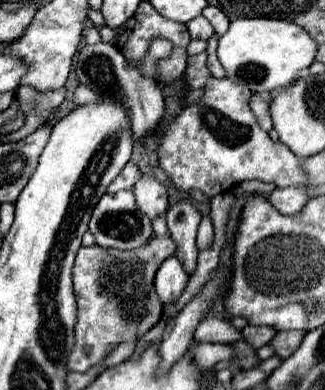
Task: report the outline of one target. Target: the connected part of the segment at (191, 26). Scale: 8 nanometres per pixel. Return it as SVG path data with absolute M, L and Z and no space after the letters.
M198 16L198 18L190 20L190 22L186 24L186 28L188 28L188 32L190 32L192 38L208 40L208 38L214 34L214 28L210 26L210 22L208 22L204 16Z

